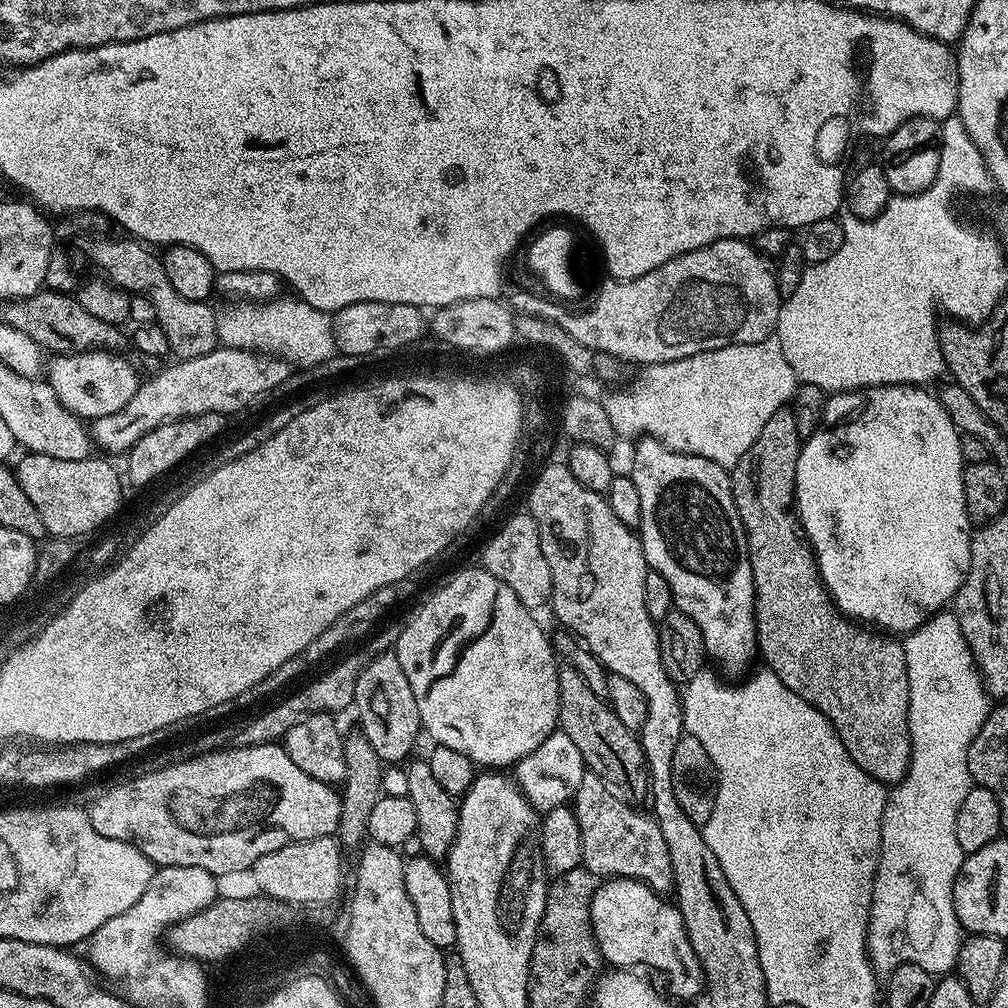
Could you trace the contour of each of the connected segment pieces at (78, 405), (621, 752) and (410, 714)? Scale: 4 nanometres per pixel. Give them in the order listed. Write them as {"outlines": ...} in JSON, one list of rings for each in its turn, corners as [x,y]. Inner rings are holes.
{"outlines":[[[[112,350],[73,352],[71,356],[57,355],[53,360],[56,361],[47,365],[46,379],[51,384],[54,394],[58,394],[66,410],[88,422],[122,410],[122,406],[126,406],[126,402],[134,398],[137,388],[142,383],[141,377],[136,377],[131,362],[123,360],[120,354]]],[[[570,666],[561,667],[558,674],[558,690],[560,691],[559,731],[570,734],[570,739],[574,741],[574,746],[578,746],[578,754],[582,754],[585,765],[610,786],[619,789],[625,797],[633,801],[640,800],[643,796],[645,799],[650,792],[648,763],[637,733],[631,728],[622,726],[622,722],[606,703],[605,697],[590,690],[590,686],[586,686],[578,670]]],[[[395,651],[382,652],[369,661],[358,678],[354,700],[354,711],[360,715],[359,731],[366,734],[366,742],[374,746],[374,754],[378,754],[380,761],[388,766],[407,761],[413,755],[416,735],[421,735],[422,729],[414,690],[410,690],[406,670],[402,670]]]]}

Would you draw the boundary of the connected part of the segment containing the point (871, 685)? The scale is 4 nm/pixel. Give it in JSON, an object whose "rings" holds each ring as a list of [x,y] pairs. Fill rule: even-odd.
{"rings":[[[785,406],[777,410],[773,417],[762,427],[762,432],[754,440],[754,444],[746,450],[741,460],[730,468],[732,478],[732,493],[734,494],[734,506],[738,510],[738,518],[742,518],[744,527],[744,539],[748,545],[748,557],[750,558],[750,570],[754,578],[754,590],[756,591],[756,643],[759,645],[758,652],[766,663],[767,671],[775,676],[788,687],[791,692],[801,696],[810,706],[819,710],[825,718],[834,726],[834,730],[842,738],[846,750],[852,758],[874,779],[885,786],[895,786],[903,780],[908,773],[908,764],[912,761],[912,739],[908,729],[908,707],[910,706],[910,686],[908,685],[908,671],[906,670],[906,654],[903,643],[894,641],[884,634],[877,634],[859,623],[853,622],[845,616],[835,604],[832,597],[824,589],[824,583],[820,580],[820,572],[816,569],[816,558],[801,529],[798,513],[796,511],[796,467],[798,466],[798,454],[802,438],[798,434],[798,426],[794,426],[794,414],[791,407]],[[796,660],[797,668],[793,672],[786,669]]]}

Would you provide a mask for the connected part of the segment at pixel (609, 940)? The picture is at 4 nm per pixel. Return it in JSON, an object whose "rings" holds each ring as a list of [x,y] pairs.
{"rings":[[[621,876],[605,879],[592,894],[590,922],[605,965],[616,970],[632,970],[640,966],[636,964],[645,964],[668,972],[671,995],[680,1002],[692,1000],[705,991],[704,970],[694,946],[690,946],[680,909],[641,880]]]}

